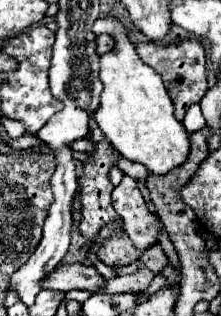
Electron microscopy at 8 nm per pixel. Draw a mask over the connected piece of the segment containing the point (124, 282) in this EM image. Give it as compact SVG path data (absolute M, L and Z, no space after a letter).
M140 269L132 275L106 279L104 287L98 289L96 293L138 293L138 291L148 289L152 279L154 279L154 273L150 269Z

